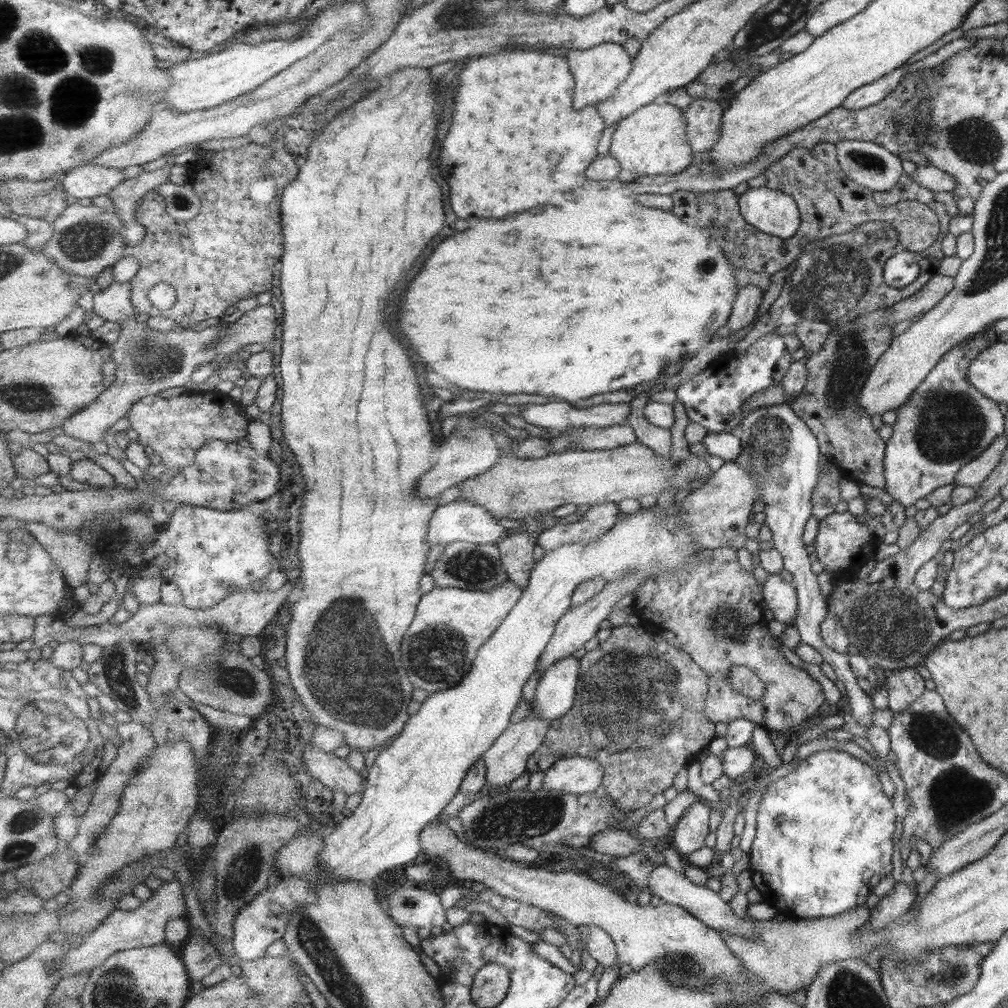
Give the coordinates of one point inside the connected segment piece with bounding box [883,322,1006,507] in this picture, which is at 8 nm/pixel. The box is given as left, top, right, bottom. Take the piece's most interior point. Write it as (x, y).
(946, 422)

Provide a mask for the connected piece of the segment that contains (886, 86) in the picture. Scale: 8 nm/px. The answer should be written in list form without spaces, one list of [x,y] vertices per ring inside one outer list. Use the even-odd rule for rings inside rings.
[[[907,65],[900,66],[896,71],[890,72],[857,90],[852,91],[841,104],[844,109],[865,109],[880,100],[884,100],[890,92],[894,91],[903,80]]]

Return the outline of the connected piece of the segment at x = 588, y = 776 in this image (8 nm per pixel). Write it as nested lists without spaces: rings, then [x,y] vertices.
[[[574,756],[554,763],[546,772],[546,790],[558,790],[572,794],[592,794],[603,786],[606,766],[594,758]]]

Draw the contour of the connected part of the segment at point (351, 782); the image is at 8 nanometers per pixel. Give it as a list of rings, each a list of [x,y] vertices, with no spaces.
[[[314,743],[306,744],[304,749],[306,749],[304,761],[308,765],[308,773],[326,786],[335,791],[347,792],[349,795],[358,794],[367,788],[367,778],[352,768],[346,758],[324,751]]]

